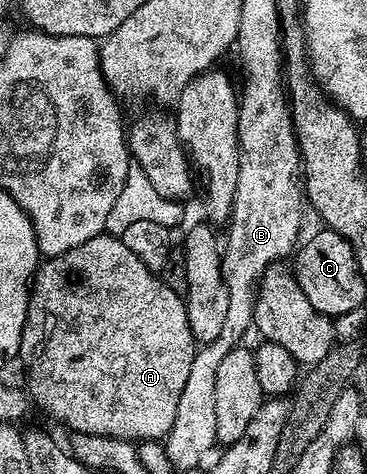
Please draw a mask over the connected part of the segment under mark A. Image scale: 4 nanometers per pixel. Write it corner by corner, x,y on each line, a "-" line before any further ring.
102,233
91,237
83,245
71,249
62,255
46,258
37,268
33,277
29,293
29,308
21,334
20,362
25,362
25,375
29,378
29,391
33,399
49,415
54,415
61,423
66,423
73,433
87,433
88,435
102,435
112,439
142,439
164,440
175,422
178,412
179,399
183,394
183,387
190,376
191,363
195,352
195,340
191,333
191,325
187,321
185,299
176,295
168,288
160,274
147,269
127,245
116,235

